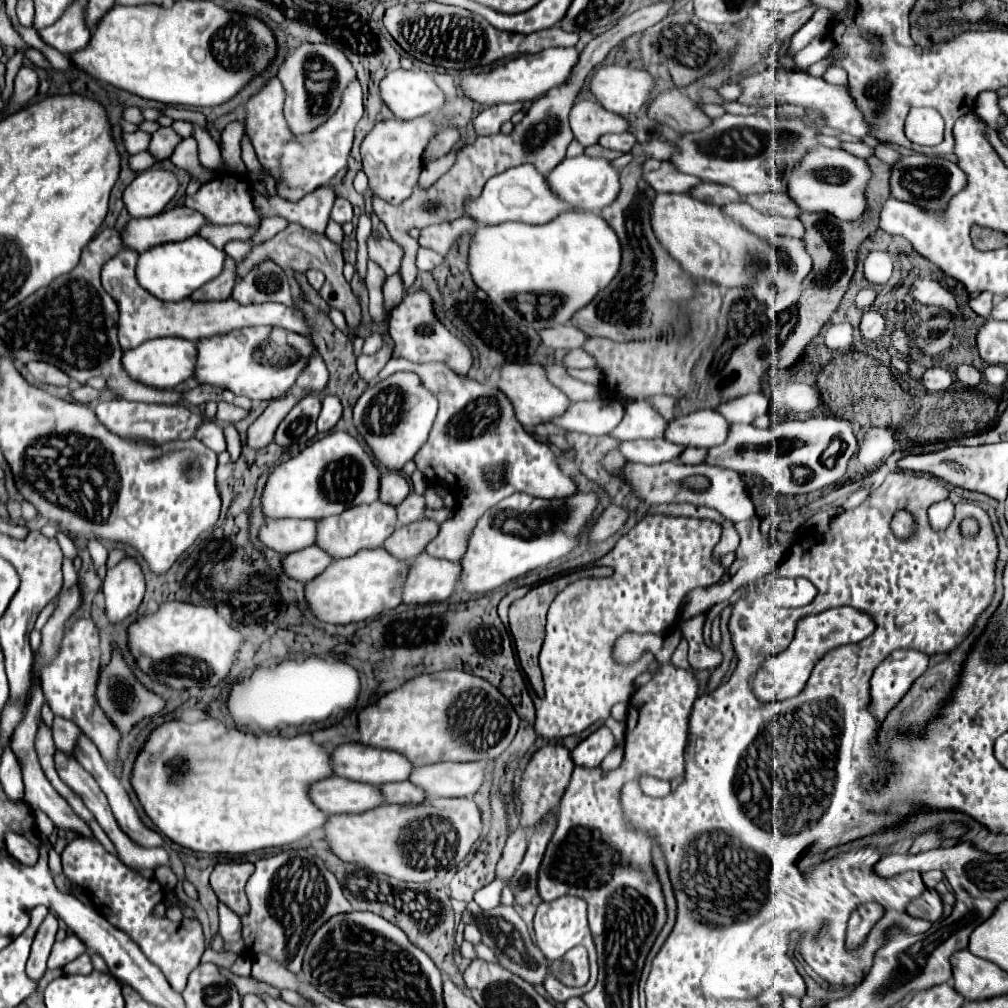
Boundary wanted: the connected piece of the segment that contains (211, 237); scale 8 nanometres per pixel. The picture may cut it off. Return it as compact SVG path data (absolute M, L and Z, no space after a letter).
M206 224L206 228L202 228L202 232L198 232L198 236L206 238L216 248L224 248L224 244L230 242L230 240L246 240L252 234L256 234L254 228L240 226L240 224L238 226L214 226L214 224Z

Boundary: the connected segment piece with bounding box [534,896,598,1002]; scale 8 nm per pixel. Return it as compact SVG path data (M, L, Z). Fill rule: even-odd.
M562 896L554 902L542 902L536 910L536 916L534 916L534 932L536 932L536 946L544 952L544 956L548 960L556 960L556 958L562 958L570 948L582 944L586 946L588 954L590 954L590 980L586 986L582 988L568 988L564 984L544 984L546 992L552 996L554 1002L566 1002L568 998L572 996L582 996L586 994L588 990L594 988L596 984L596 976L598 976L598 966L596 966L596 948L594 948L594 942L592 942L592 936L590 936L590 928L588 928L588 920L586 920L586 902L578 896Z

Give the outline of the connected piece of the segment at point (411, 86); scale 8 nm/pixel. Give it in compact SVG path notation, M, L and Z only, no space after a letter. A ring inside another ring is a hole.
M398 68L398 70L388 72L380 80L380 96L386 102L386 106L392 110L392 114L396 118L402 118L402 120L412 120L412 118L418 118L418 116L424 116L430 112L436 114L446 102L444 92L436 86L432 76L424 70L402 70L402 68Z

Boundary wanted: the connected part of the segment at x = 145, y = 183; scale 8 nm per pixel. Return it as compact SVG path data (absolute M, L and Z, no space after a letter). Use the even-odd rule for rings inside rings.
M146 170L136 176L122 192L122 202L132 218L156 216L172 200L178 180L168 170Z

